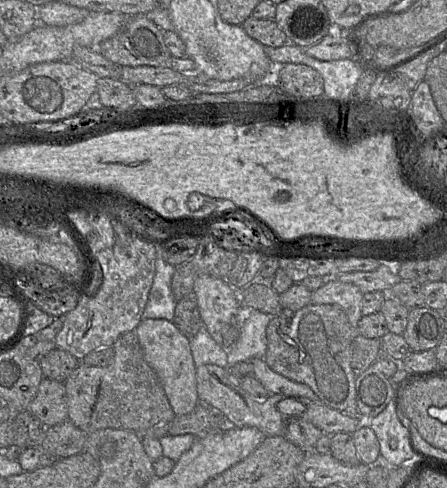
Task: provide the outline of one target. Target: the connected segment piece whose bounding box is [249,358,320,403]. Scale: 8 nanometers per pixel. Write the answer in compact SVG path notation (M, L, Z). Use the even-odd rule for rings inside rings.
M255 358L249 361L254 367L254 377L260 381L271 395L305 397L314 403L320 403L319 398L310 387L274 372L263 358Z

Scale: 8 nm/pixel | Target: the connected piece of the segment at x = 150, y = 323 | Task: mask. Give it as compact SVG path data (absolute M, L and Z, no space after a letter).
M161 318L142 319L135 329L144 358L154 370L176 416L191 413L200 403L197 393L196 366L186 337L173 321Z

